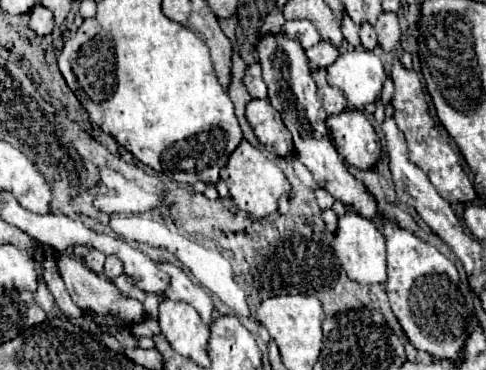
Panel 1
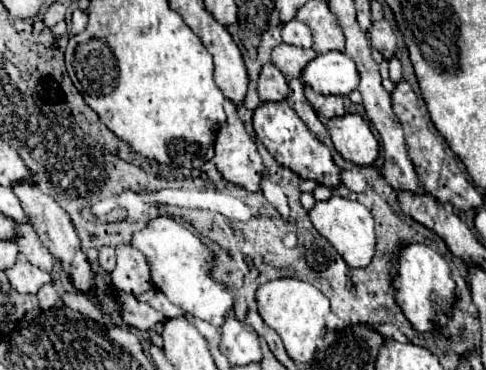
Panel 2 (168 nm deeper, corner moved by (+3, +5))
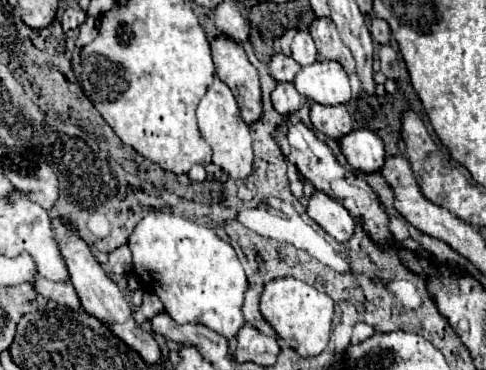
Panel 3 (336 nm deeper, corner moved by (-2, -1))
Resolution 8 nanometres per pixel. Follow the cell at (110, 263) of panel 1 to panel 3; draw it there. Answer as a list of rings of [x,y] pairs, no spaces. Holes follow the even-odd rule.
[[[122,245],[122,247],[114,249],[112,253],[108,253],[108,267],[116,275],[130,273],[132,271],[132,255],[130,255],[130,249],[126,245]]]

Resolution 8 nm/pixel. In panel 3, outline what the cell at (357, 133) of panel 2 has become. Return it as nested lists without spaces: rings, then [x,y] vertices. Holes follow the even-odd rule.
[[[356,129],[340,137],[340,149],[352,169],[376,173],[384,167],[384,143],[368,129]]]

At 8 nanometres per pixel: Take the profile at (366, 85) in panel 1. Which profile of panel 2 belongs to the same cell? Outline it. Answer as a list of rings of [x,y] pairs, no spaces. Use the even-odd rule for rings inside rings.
[[[329,51],[309,61],[303,81],[321,95],[349,95],[359,85],[359,71],[351,57],[341,51]]]

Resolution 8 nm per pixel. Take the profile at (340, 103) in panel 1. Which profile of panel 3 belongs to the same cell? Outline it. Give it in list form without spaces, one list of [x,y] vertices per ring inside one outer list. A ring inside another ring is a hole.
[[[312,103],[310,119],[314,129],[322,131],[326,137],[332,137],[332,139],[340,139],[342,135],[352,131],[352,119],[344,105],[326,107],[320,103]]]

